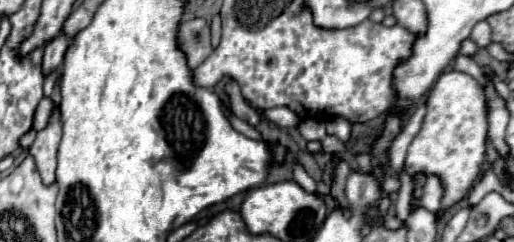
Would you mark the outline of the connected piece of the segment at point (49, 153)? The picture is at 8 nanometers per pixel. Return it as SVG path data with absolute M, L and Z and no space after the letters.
M56 110L50 118L50 124L46 130L36 134L34 144L30 146L30 154L36 162L38 174L42 176L42 182L46 186L54 184L54 170L56 170L56 152L62 138L62 126L60 126L60 112Z

